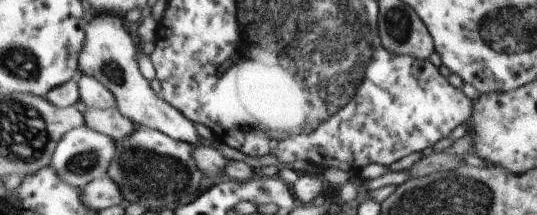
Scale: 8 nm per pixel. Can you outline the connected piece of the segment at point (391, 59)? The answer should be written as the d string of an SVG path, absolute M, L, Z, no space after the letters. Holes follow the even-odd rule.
M379 45L375 49L375 61L367 65L367 81L359 85L355 101L339 101L344 105L335 117L323 121L319 129L303 135L289 135L283 141L267 139L263 133L241 133L237 147L247 155L273 155L285 167L306 161L319 168L335 167L341 171L358 173L369 163L389 167L401 157L419 153L446 138L459 123L467 122L473 112L469 99L453 87L429 60L399 55ZM253 145L267 145L267 149L255 149Z

